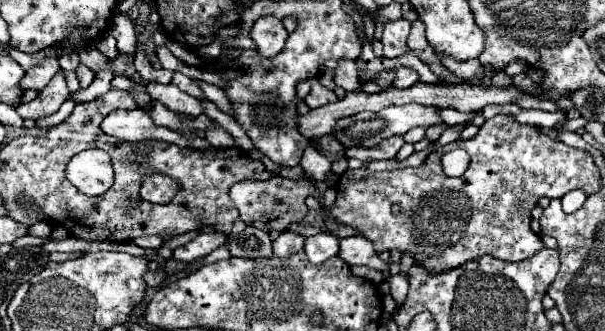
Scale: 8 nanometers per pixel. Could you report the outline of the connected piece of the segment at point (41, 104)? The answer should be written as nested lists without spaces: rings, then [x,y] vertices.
[[[61,69],[51,81],[49,85],[37,95],[35,101],[31,103],[23,103],[17,107],[17,113],[23,119],[39,119],[39,117],[47,117],[51,113],[55,113],[63,101],[69,97],[69,89],[67,89],[67,79],[65,79],[65,71]]]

